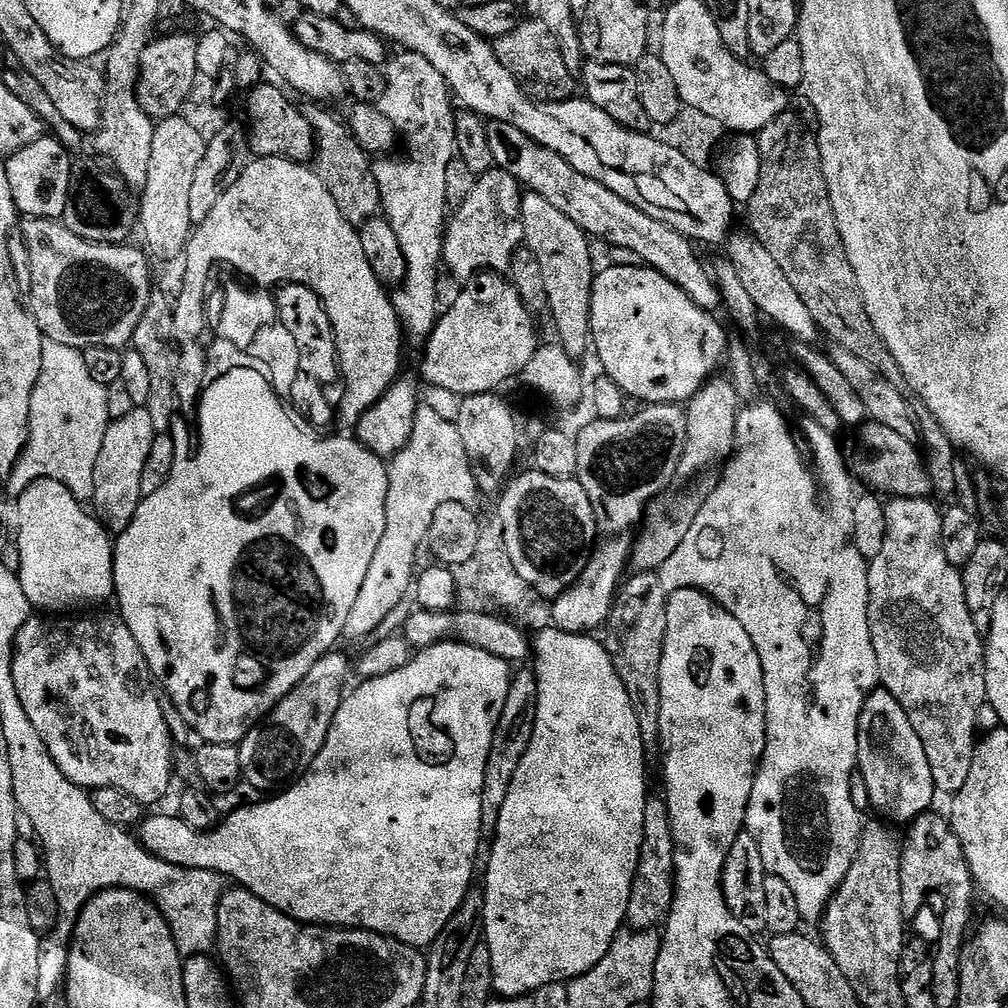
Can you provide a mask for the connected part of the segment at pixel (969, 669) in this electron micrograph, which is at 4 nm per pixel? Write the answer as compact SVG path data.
M897 496L889 499L884 505L886 510L886 542L882 546L882 554L874 558L868 565L868 585L870 586L870 598L868 599L868 617L870 618L870 638L874 642L874 654L878 654L878 670L880 671L880 684L894 698L898 698L898 706L906 710L910 718L910 726L922 738L922 750L926 750L926 762L930 762L930 774L934 774L934 786L937 793L955 794L966 786L966 778L970 778L970 762L974 762L974 750L978 743L978 725L976 715L978 710L988 699L986 694L986 670L984 669L985 637L974 626L974 618L970 606L966 606L966 590L961 569L955 568L950 562L946 562L946 550L942 550L942 512L932 505L931 499L902 498Z

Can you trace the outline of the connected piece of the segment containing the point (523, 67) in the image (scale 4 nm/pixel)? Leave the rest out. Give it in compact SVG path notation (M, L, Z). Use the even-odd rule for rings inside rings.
M531 18L520 22L512 32L505 37L499 37L494 41L494 51L498 62L510 70L510 74L521 85L527 86L541 101L555 102L558 100L573 99L578 84L574 81L574 73L566 66L566 62L560 53L558 42L542 26L542 22ZM529 84L529 85L528 85ZM532 88L533 89L532 89ZM536 91L536 92L534 92Z

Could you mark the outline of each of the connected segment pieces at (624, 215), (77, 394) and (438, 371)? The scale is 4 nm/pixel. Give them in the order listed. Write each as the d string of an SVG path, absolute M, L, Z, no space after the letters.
M494 120L487 125L486 131L493 165L513 176L528 192L546 198L550 206L562 210L562 214L566 214L574 226L581 228L585 236L597 236L624 252L633 252L641 265L653 268L674 282L674 286L681 288L705 312L712 314L721 307L720 291L706 264L696 257L697 249L693 241L678 234L670 226L642 214L642 210L630 206L630 202L606 190L606 186L586 178L584 174L578 174L578 170L574 170L574 166L570 166L561 156L546 150L514 126Z
M48 340L42 346L42 370L30 398L28 441L14 470L6 477L8 492L19 498L31 484L51 480L65 488L75 500L91 501L94 494L94 466L106 439L110 423L106 410L105 385L90 378L81 349Z
M482 272L479 276L473 276L471 280L463 285L464 288L456 296L456 301L448 308L448 313L441 315L436 321L436 329L432 331L431 336L428 337L424 348L424 361L420 364L420 372L424 375L426 385L432 388L441 388L442 390L453 391L462 397L473 396L474 394L486 394L487 392L496 392L500 390L507 380L512 380L523 373L526 362L530 362L530 358L534 358L538 341L536 341L536 324L533 313L528 311L528 307L522 302L522 298L518 298L518 290L512 288L511 283L503 275L494 272Z

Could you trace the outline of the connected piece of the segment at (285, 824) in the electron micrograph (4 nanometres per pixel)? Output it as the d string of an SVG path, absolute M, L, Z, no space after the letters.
M445 642L427 648L425 652L416 652L408 664L402 666L402 670L357 683L357 688L345 695L318 758L314 758L305 776L301 776L287 790L261 799L264 800L261 804L240 808L229 816L227 813L211 832L199 832L186 826L186 822L176 814L149 815L138 825L140 845L154 858L179 868L210 870L217 872L221 878L233 876L236 879L233 881L239 887L254 893L262 898L262 902L301 924L376 932L402 944L410 944L417 950L427 949L438 938L438 934L442 934L450 918L454 918L473 887L472 871L476 868L476 855L480 852L482 839L482 782L486 778L486 758L490 758L490 742L494 742L494 730L498 726L498 718L502 718L502 706L506 706L506 694L510 690L513 675L513 669L502 658L494 658L494 654L486 654L486 650L478 650L474 646Z

